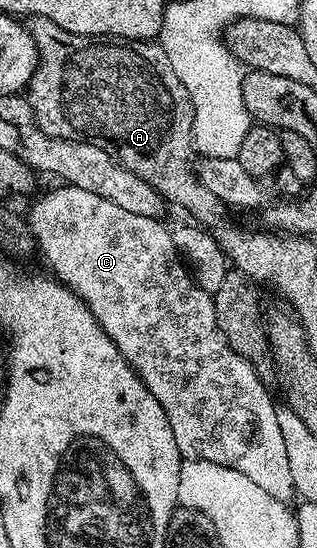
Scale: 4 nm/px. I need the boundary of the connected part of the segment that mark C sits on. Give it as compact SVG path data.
M71 186L56 187L60 188L38 197L36 205L32 208L30 225L35 236L35 247L38 249L39 255L42 254L48 259L48 264L52 267L51 275L61 284L65 284L67 288L78 293L88 303L88 309L92 311L94 318L102 326L102 330L106 330L106 334L118 346L118 350L124 355L129 366L142 378L142 382L150 390L150 394L154 394L154 398L158 398L162 410L166 410L170 430L174 430L174 442L178 442L181 457L185 460L205 460L214 462L218 466L233 468L246 474L246 478L250 478L250 482L262 486L262 490L266 490L266 494L285 502L291 501L290 498L295 497L297 493L293 475L290 474L289 459L286 456L286 445L282 440L281 427L278 426L277 401L272 401L271 394L264 389L267 388L265 381L261 380L252 364L246 358L239 356L226 342L216 321L212 293L202 290L196 285L191 271L186 267L180 253L176 251L176 243L172 241L169 225L166 226L164 222L154 218L146 218L142 214L130 214L130 210L122 210L122 206L114 206L114 202L110 202L90 190L80 190Z

